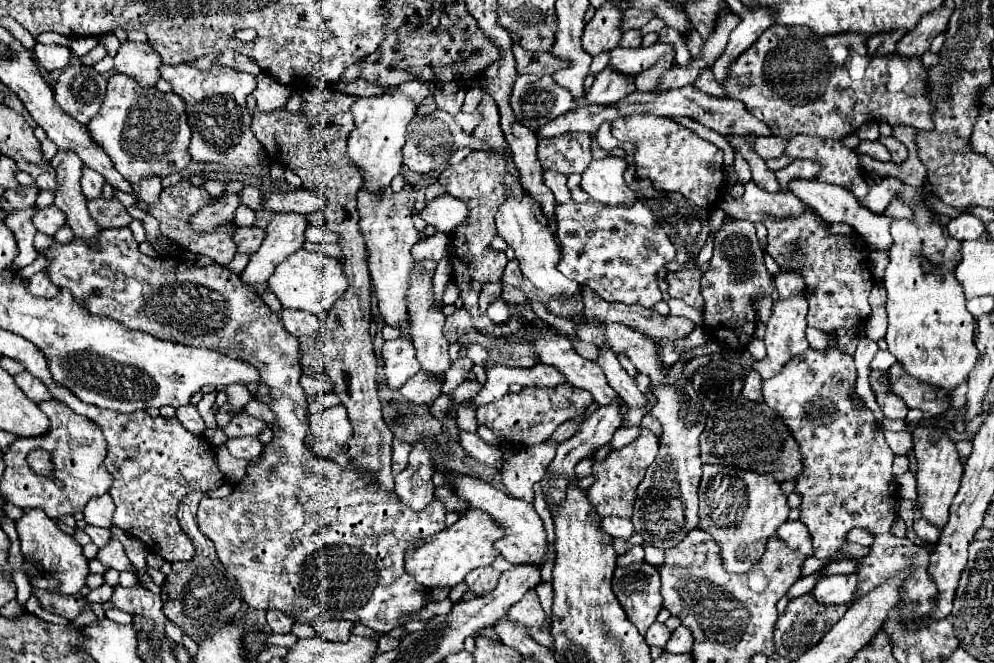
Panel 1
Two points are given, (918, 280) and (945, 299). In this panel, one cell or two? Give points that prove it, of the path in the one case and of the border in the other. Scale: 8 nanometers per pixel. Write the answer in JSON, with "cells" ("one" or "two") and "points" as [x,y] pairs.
{"cells":"one","points":[[930,291]]}

